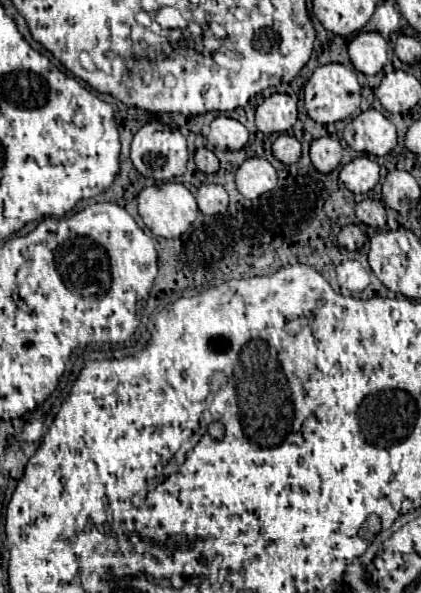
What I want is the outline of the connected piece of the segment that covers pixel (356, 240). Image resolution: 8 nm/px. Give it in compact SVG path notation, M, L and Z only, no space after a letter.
M345 225L339 233L339 245L347 251L357 251L365 243L365 235L357 225Z

